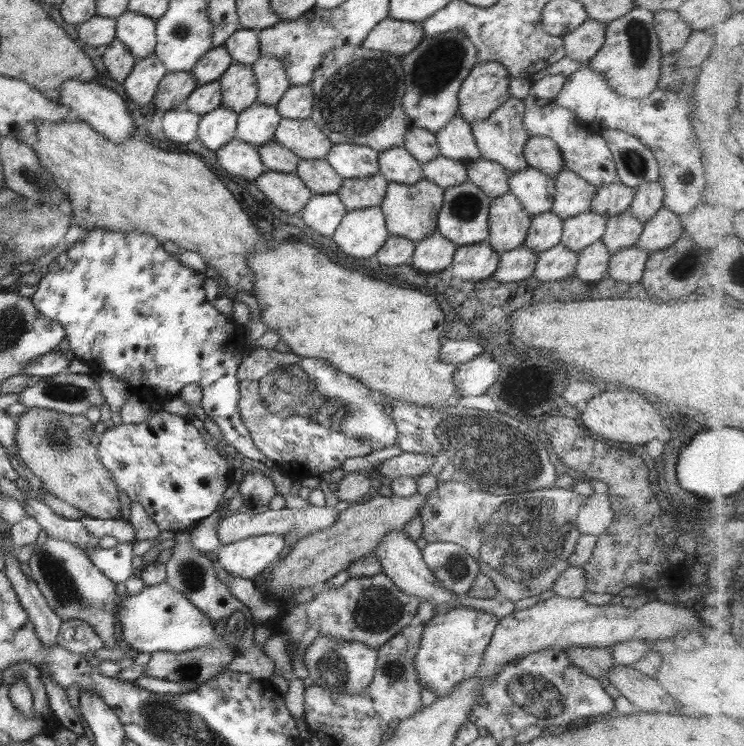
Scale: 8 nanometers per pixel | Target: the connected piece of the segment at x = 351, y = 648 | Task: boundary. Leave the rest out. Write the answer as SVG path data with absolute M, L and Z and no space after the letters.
M318 636L304 648L302 652L303 664L308 670L308 677L325 692L355 696L363 694L367 685L373 680L376 663L376 649L365 646L360 642L345 642L335 640L330 636Z

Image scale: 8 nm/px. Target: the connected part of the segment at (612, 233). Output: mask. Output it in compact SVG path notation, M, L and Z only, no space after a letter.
M629 212L607 218L605 231L600 239L609 254L631 248L641 235L643 223L637 221Z

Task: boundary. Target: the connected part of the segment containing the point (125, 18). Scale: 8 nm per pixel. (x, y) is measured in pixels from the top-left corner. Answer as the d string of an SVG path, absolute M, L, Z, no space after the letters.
M126 10L115 20L115 39L126 46L135 60L154 54L156 36L153 19Z

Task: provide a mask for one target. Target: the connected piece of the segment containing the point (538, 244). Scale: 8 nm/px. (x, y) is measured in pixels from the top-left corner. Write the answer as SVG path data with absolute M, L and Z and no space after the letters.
M550 212L531 216L530 226L522 245L536 254L560 243L562 219Z

